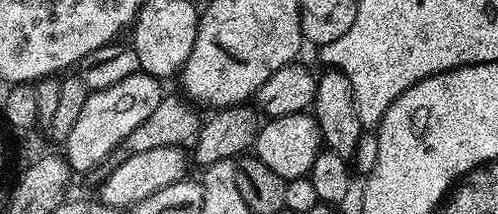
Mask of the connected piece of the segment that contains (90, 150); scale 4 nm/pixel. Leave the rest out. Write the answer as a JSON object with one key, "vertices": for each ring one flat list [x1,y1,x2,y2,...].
{"vertices":[[138,73,131,77,123,77,111,89,99,89,89,92,86,103,75,120,69,136,63,140,63,153,74,172,89,171,97,167,116,147,120,148,129,134,135,130,135,125,143,125,163,98,162,80,154,75]]}

